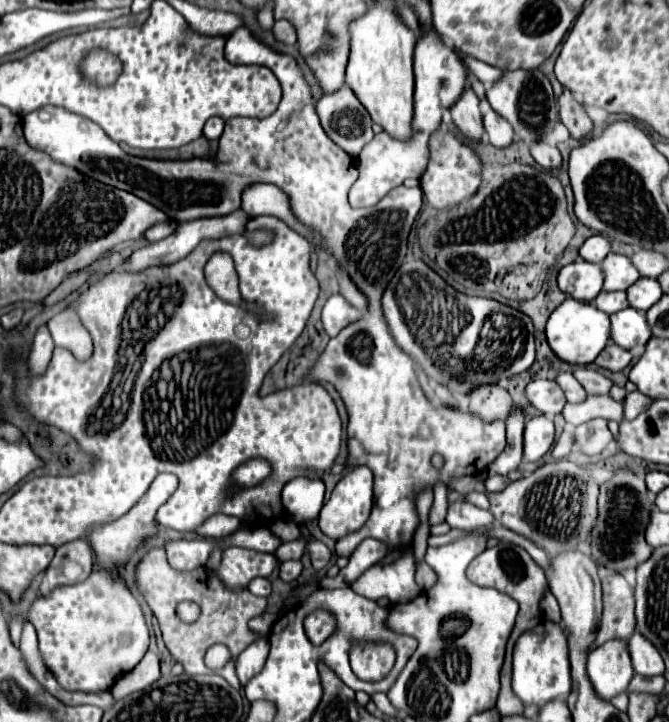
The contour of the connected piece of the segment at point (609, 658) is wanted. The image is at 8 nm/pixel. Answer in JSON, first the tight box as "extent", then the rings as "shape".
{"extent":[586,641,634,701],"shape":[[[610,641],[602,645],[602,649],[596,649],[596,653],[590,653],[586,671],[594,693],[602,701],[612,701],[612,697],[624,693],[634,675],[626,643],[620,645],[620,641]]]}

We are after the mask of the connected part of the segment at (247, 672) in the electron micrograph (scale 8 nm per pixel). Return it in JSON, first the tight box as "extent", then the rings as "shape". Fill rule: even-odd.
{"extent":[236,637,269,686],"shape":[[[260,637],[244,653],[240,653],[240,659],[236,659],[236,673],[242,686],[245,686],[250,681],[250,677],[260,673],[269,651],[268,639]]]}

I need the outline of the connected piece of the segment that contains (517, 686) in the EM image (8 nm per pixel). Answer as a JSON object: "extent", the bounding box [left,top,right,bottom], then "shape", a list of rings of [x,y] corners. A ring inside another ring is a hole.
{"extent":[512,621,572,705],"shape":[[[544,621],[522,633],[514,647],[514,671],[512,671],[512,689],[524,705],[546,705],[554,699],[566,699],[572,691],[570,681],[570,661],[568,661],[568,643],[560,625]]]}

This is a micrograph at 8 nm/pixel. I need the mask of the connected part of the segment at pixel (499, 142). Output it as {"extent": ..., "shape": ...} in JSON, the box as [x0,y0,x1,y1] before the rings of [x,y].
{"extent":[482,107,514,147],"shape":[[[490,107],[482,111],[482,117],[484,117],[484,129],[488,133],[490,143],[494,147],[508,147],[512,143],[512,133],[514,133],[512,125]]]}

